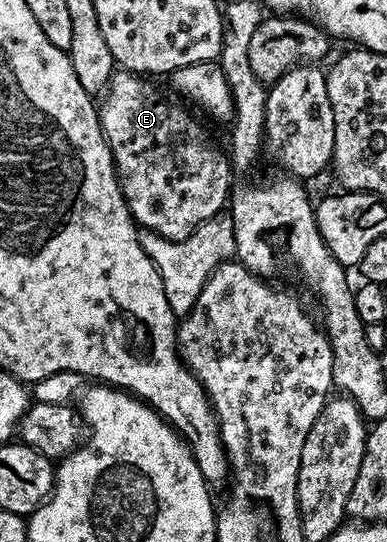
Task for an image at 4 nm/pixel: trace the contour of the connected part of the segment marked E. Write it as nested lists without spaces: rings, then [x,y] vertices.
[[[124,69],[114,70],[112,77],[109,79],[109,85],[105,88],[103,98],[100,100],[99,106],[97,107],[97,116],[101,122],[101,128],[105,134],[107,145],[113,154],[113,168],[117,171],[117,180],[121,186],[121,192],[125,198],[125,203],[129,206],[129,211],[133,215],[133,222],[137,224],[138,228],[153,230],[155,235],[161,240],[179,242],[183,241],[185,238],[191,237],[191,235],[195,233],[197,227],[203,225],[208,219],[215,218],[216,215],[222,214],[223,208],[226,206],[227,200],[231,195],[231,182],[229,183],[229,175],[231,176],[231,159],[226,152],[224,155],[224,153],[217,148],[217,143],[209,136],[208,129],[188,111],[190,108],[186,106],[184,102],[181,102],[182,104],[172,103],[172,101],[153,83],[156,82],[150,81],[148,78],[142,77],[134,72]]]

